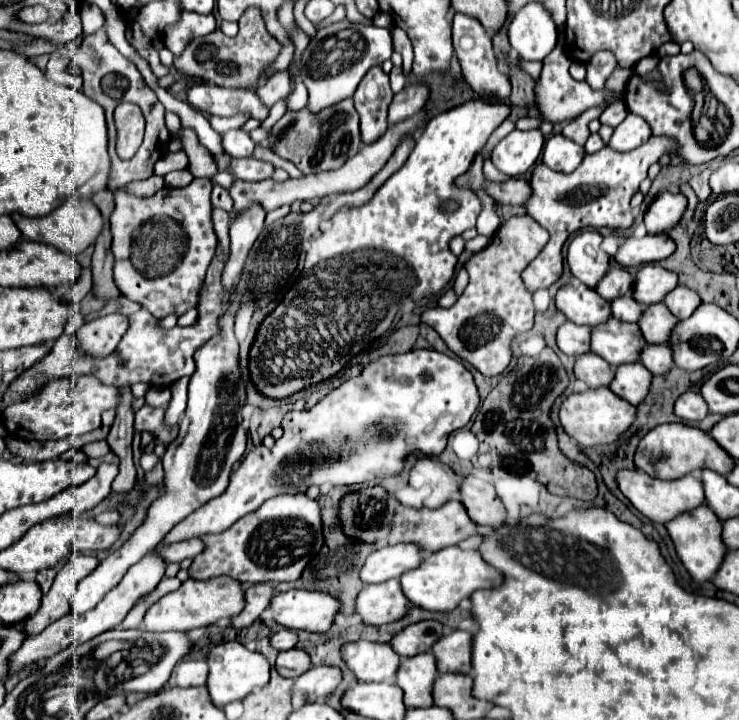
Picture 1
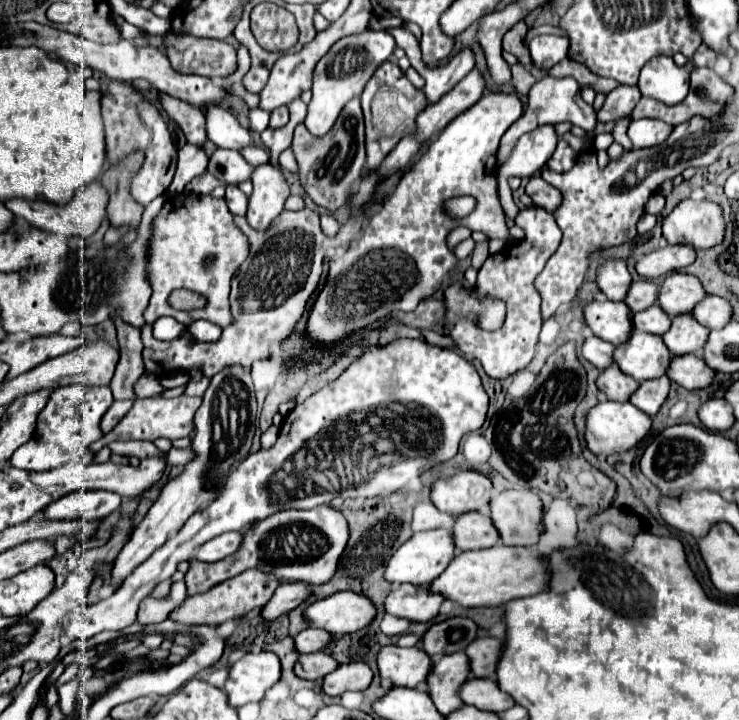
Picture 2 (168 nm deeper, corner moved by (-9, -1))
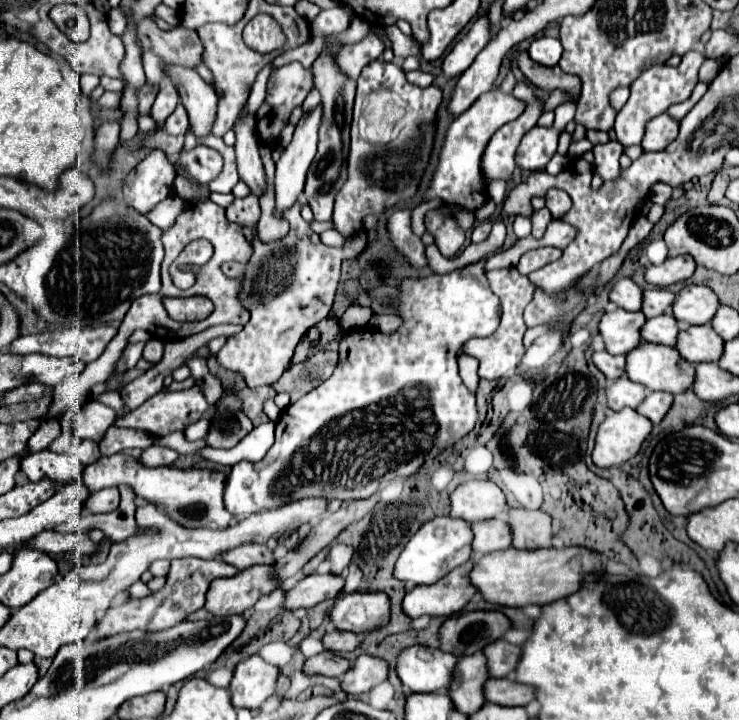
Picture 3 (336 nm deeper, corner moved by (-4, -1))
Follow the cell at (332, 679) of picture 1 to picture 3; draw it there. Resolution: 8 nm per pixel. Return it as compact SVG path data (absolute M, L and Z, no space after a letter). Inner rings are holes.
M361 654L353 668L343 676L341 686L347 694L363 694L369 692L373 686L385 682L389 676L389 664L383 658Z

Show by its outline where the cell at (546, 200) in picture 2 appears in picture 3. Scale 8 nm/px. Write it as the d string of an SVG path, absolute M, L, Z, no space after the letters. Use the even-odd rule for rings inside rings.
M551 188L547 192L545 200L547 200L547 208L551 210L553 218L563 218L571 210L571 206L573 206L573 200L569 198L569 194L565 194L561 190L555 190L555 188Z

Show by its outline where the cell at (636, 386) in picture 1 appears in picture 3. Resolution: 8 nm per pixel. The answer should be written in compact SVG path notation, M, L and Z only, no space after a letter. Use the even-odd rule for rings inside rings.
M651 392L643 400L643 404L637 408L637 412L641 416L649 418L653 424L659 424L665 418L665 414L669 412L671 404L673 404L673 396L671 394L667 394L667 392Z

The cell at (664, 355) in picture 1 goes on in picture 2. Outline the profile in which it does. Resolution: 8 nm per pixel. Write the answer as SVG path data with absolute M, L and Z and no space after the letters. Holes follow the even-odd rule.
M684 354L684 356L670 358L666 376L672 382L684 386L686 390L696 390L696 388L710 386L714 378L714 370L708 368L706 362L698 354Z

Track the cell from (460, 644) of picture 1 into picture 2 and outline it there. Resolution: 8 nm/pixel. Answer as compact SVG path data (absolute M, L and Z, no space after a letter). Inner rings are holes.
M480 636L474 642L470 642L470 646L466 646L464 652L468 656L472 676L476 678L494 676L500 648L502 648L502 640L490 638L490 636Z

